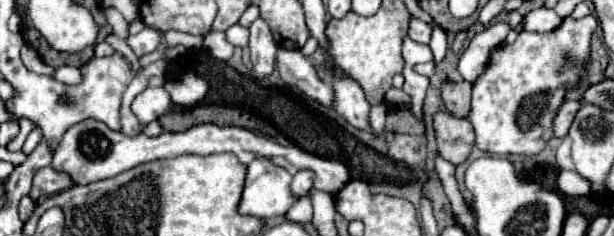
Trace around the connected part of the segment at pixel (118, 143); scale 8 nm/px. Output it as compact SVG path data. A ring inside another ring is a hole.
M84 119L80 123L72 125L64 133L64 137L54 153L52 167L56 171L66 171L78 185L86 185L92 181L114 177L126 169L132 169L140 163L154 161L154 159L168 159L168 157L184 155L184 153L212 155L212 153L224 153L224 151L234 153L244 165L248 165L254 159L268 159L274 165L284 167L290 175L296 175L302 169L310 169L316 173L314 189L324 191L332 197L336 195L336 191L340 191L340 187L344 187L344 183L348 183L348 179L352 179L350 167L342 161L312 155L296 145L284 147L284 145L276 143L272 137L266 137L262 133L254 133L244 127L218 127L214 123L202 123L202 125L190 127L188 131L182 131L182 133L168 133L166 131L166 133L150 139L144 133L138 137L128 137L122 131L108 129L106 123L100 123L96 119Z

